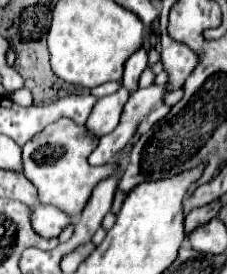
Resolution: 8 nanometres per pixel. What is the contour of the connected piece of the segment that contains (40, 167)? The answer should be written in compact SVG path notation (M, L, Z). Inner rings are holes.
M62 119L50 123L42 129L42 133L38 133L38 137L32 137L22 147L22 169L26 179L38 189L40 203L54 205L70 217L76 217L84 209L94 185L116 169L116 165L92 167L88 163L88 155L96 149L96 145L98 137L94 137L84 125Z

